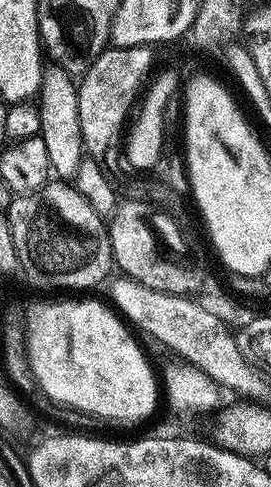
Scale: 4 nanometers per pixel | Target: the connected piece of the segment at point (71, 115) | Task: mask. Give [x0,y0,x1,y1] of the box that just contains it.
[37,65,85,180]

